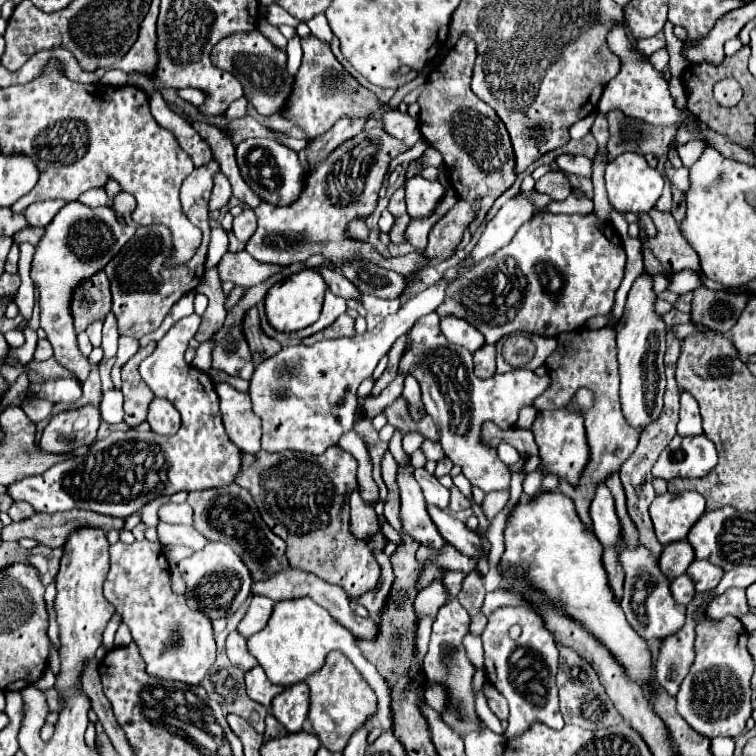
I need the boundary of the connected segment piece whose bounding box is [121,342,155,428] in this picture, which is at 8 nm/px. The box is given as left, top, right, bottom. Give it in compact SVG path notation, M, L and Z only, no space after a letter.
M155 342L141 348L133 358L129 358L123 366L123 396L125 396L125 424L129 428L137 428L147 418L147 406L155 398L149 386L143 382L139 374L139 364L155 350Z

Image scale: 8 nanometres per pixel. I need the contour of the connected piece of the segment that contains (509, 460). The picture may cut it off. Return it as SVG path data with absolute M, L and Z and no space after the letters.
M505 442L499 444L499 458L501 458L507 466L519 462L519 454L517 454L517 450L515 450L511 444L505 444Z

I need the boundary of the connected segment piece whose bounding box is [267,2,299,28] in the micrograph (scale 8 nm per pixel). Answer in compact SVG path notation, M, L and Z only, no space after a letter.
M275 2L269 6L269 16L267 16L267 20L271 22L271 24L275 24L275 26L281 26L281 24L289 24L289 26L297 26L299 24L299 20L295 18L295 16L291 16L289 12L285 12L283 8L279 8Z

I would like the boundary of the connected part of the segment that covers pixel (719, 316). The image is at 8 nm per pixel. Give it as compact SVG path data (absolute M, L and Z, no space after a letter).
M701 286L693 292L693 310L691 322L703 324L713 332L727 334L739 314L743 312L749 296L747 294L731 294L731 292L713 292Z

